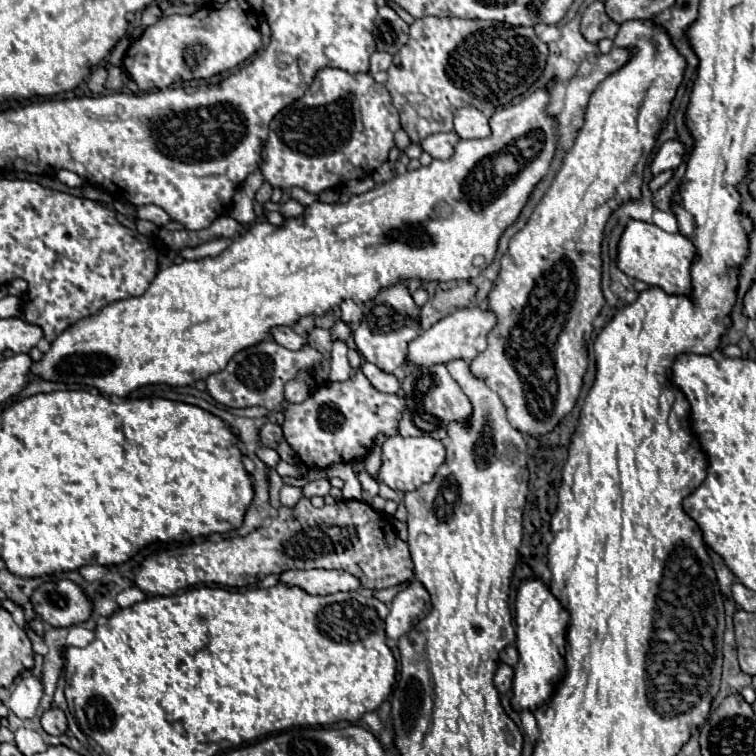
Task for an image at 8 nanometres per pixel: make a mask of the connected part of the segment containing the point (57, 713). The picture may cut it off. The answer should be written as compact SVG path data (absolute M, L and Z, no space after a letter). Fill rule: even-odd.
M52 707L42 715L42 727L48 735L62 735L66 733L68 725L66 725L66 715L62 709Z

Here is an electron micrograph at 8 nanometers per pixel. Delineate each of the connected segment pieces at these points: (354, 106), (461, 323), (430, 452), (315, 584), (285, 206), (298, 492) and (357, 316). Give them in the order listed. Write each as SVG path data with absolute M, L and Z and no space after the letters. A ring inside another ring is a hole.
M324 67L316 73L306 95L272 119L260 171L272 187L302 187L318 195L350 179L372 175L388 159L398 129L398 111L382 83L376 83L370 73L350 75Z
M480 307L458 309L450 315L446 315L444 319L440 319L438 323L434 323L430 329L420 333L410 343L408 363L420 365L420 367L430 367L430 365L436 365L436 363L448 363L452 359L472 361L476 357L476 353L482 353L486 349L486 337L496 325L498 325L496 315L488 309L480 309Z
M392 435L382 445L382 467L378 469L378 481L394 491L402 491L402 493L414 491L434 477L436 469L442 465L444 455L446 455L444 445L438 439Z
M310 569L310 571L284 571L280 573L280 583L288 587L300 587L310 595L330 595L338 591L360 589L358 579L346 571Z
M290 199L290 201L286 201L286 203L272 205L272 209L280 211L284 217L298 217L298 215L302 215L302 211L304 211L304 207L302 207L298 201L294 201L294 199Z
M282 485L280 489L280 501L286 507L294 507L294 503L302 497L302 489L294 487L294 485Z
M346 301L346 303L340 305L340 309L342 309L342 321L344 321L344 323L348 323L348 325L352 325L352 327L360 323L360 319L362 319L362 309L360 309L356 303Z

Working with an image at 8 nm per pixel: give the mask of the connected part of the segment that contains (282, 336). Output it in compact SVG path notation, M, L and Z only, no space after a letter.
M276 327L276 329L272 331L272 335L274 335L274 341L276 341L276 343L280 343L282 347L286 347L286 349L290 349L290 351L300 351L302 347L308 345L306 337L300 337L300 335L294 333L290 327Z

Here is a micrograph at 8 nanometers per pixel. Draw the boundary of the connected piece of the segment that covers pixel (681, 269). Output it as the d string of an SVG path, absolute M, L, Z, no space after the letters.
M628 221L620 245L618 245L618 267L650 287L660 287L670 295L686 295L692 297L692 277L690 263L698 257L694 243L684 235L672 235L662 231L660 227L644 221Z

